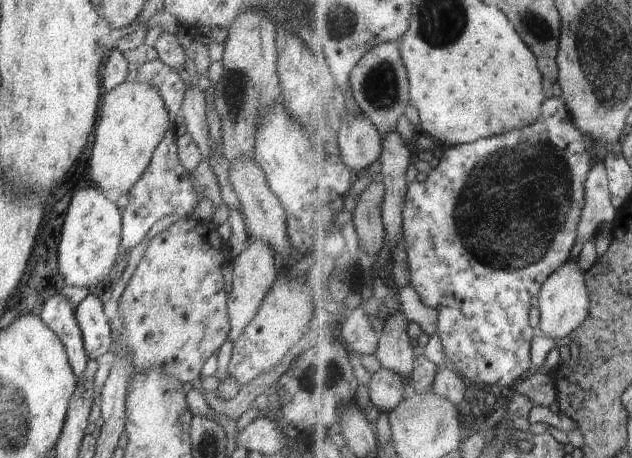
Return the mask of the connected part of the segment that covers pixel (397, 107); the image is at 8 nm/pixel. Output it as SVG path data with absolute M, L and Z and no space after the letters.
M388 42L373 47L351 75L351 98L377 125L383 136L395 131L397 122L412 104L411 80L399 43Z

